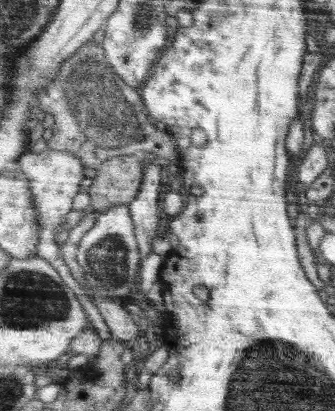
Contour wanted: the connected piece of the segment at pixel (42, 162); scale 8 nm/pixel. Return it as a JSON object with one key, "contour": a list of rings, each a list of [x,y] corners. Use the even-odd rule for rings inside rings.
{"contour":[[[48,147],[40,153],[29,151],[18,160],[16,166],[30,177],[30,182],[32,183],[32,193],[34,193],[36,209],[38,209],[38,221],[40,221],[40,225],[43,228],[43,242],[39,247],[39,257],[48,260],[59,271],[63,284],[71,288],[74,294],[78,296],[80,304],[84,306],[84,310],[88,314],[88,319],[98,330],[98,334],[102,336],[102,339],[114,339],[111,329],[105,322],[100,310],[93,303],[87,291],[74,278],[72,268],[66,264],[61,248],[55,238],[59,228],[67,223],[69,214],[74,210],[74,200],[81,192],[80,186],[82,186],[82,182],[86,180],[86,165],[84,165],[84,161],[74,151],[54,150]]]}

